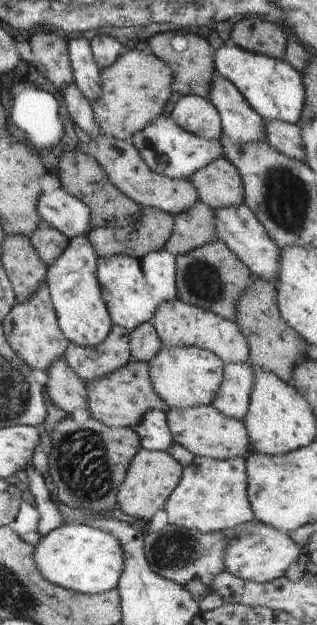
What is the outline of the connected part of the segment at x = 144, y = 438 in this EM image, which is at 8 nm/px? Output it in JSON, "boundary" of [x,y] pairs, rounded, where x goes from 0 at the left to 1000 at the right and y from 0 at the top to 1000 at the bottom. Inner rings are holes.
{"boundary":[[[521,656],[467,658],[445,677],[423,685],[438,698],[445,715],[486,723],[530,723],[549,710]]]}

